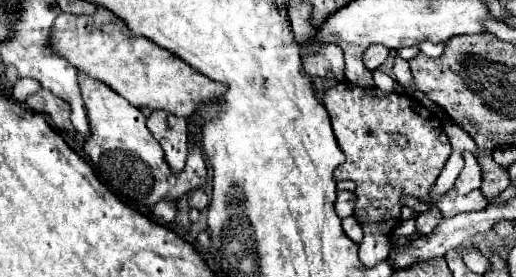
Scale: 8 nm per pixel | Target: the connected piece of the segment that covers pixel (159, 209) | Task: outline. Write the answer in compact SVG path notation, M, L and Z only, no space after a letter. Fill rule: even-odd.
M160 200L154 208L152 208L152 220L156 220L158 224L168 224L176 218L178 214L178 200Z

